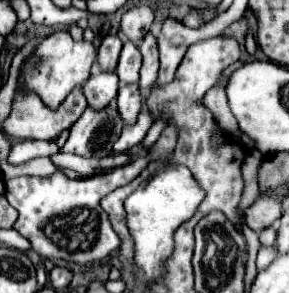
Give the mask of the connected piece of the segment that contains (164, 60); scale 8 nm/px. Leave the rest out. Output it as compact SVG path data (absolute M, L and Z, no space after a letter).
M220 16L210 22L204 24L202 28L188 28L182 26L180 22L174 20L166 20L160 36L158 36L158 46L160 46L160 72L158 72L158 80L156 86L168 84L174 78L174 72L178 68L178 64L182 62L188 46L200 42L200 40L208 40L214 36L220 36L228 26L222 26Z

